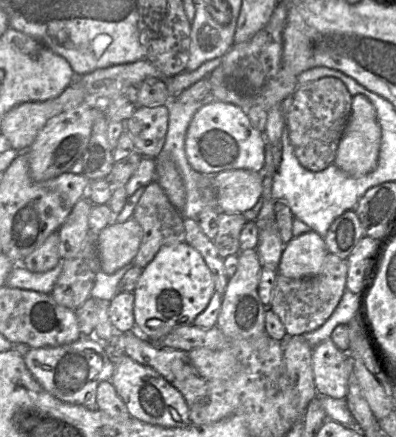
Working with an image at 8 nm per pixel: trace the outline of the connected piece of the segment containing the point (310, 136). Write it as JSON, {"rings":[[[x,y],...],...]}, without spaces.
{"rings":[[[323,77],[298,84],[287,114],[289,140],[299,163],[318,172],[334,163],[337,148],[351,113],[353,96],[345,84],[335,77]]]}

